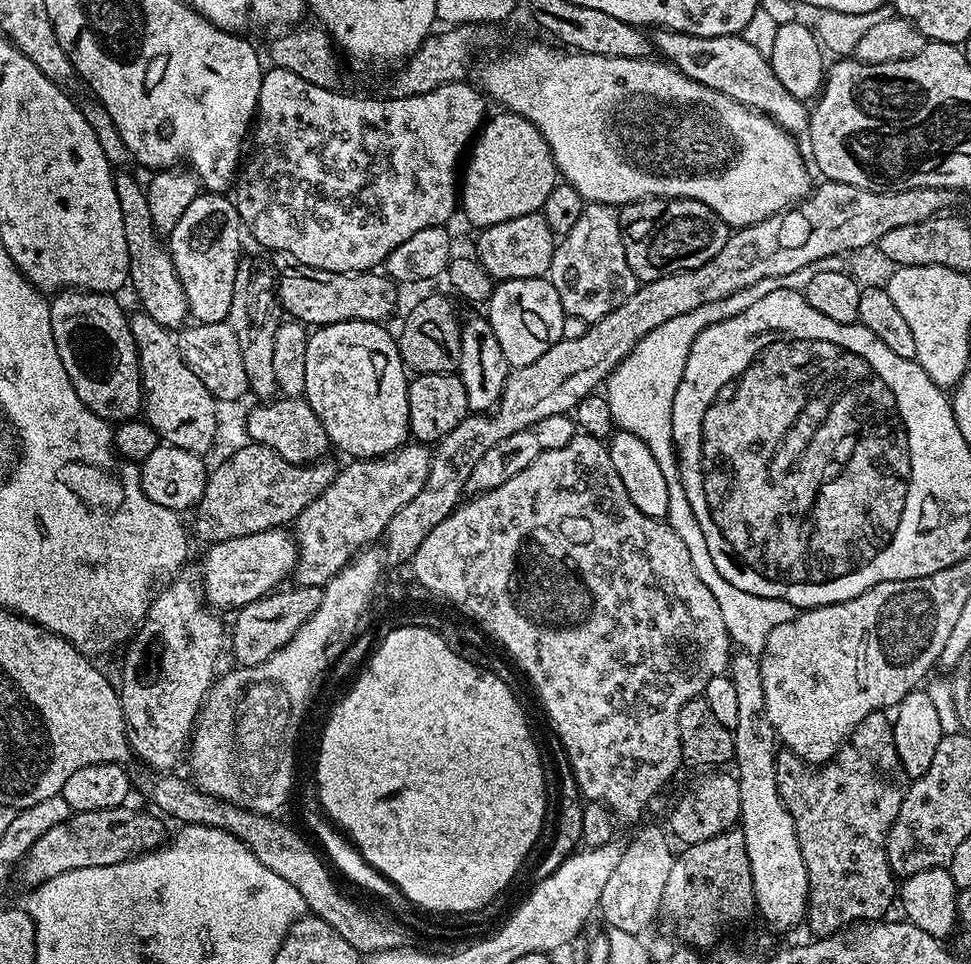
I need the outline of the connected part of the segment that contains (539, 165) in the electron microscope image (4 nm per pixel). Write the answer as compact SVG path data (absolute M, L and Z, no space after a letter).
M500 112L485 121L462 176L460 210L476 230L541 211L550 190L558 183L554 154L537 127L516 112Z

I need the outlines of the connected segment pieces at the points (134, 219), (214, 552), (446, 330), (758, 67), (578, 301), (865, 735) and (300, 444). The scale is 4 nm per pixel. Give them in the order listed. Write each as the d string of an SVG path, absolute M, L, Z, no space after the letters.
M128 170L117 171L114 179L118 206L122 209L122 231L126 233L128 274L131 287L136 287L136 296L140 299L139 307L148 312L150 318L154 318L154 322L158 322L164 328L179 329L189 319L186 294L182 290L182 282L174 270L172 254L162 243L154 226L154 218L150 218L150 202L145 185L139 184L128 173Z
M284 528L262 530L242 538L218 540L211 545L204 560L202 591L205 601L213 609L245 608L250 602L260 600L269 592L279 589L284 579L296 570L296 542L291 531Z
M424 296L408 312L404 320L404 329L398 332L400 357L404 360L405 369L416 374L455 373L460 367L460 325L461 317L456 317L456 308L444 296Z
M656 28L650 37L653 49L657 53L660 51L659 55L683 76L718 90L738 103L753 108L755 112L764 113L790 133L807 133L809 105L794 98L794 94L790 94L790 90L778 82L778 74L774 74L771 59L758 54L758 50L754 50L754 46L750 46L743 35L698 38L694 34L682 34L669 28Z
M585 203L582 218L578 218L574 230L557 243L547 279L552 281L554 290L558 290L565 313L587 322L601 320L630 298L638 281L630 270L630 262L626 262L620 217L613 205Z
M887 711L866 714L862 722L848 736L848 741L826 764L813 766L801 756L787 750L776 754L776 785L778 794L794 818L794 830L798 834L798 846L802 850L802 862L806 862L808 879L808 910L806 925L816 938L835 936L847 924L880 922L885 919L888 907L898 896L898 880L892 874L888 861L888 832L902 810L902 802L908 793L910 778L894 750L892 720Z
M276 398L271 402L260 402L257 406L249 407L248 410L248 430L249 441L257 444L268 444L286 462L295 464L314 464L318 460L323 460L329 455L330 445L326 426L310 410L308 401L303 398Z

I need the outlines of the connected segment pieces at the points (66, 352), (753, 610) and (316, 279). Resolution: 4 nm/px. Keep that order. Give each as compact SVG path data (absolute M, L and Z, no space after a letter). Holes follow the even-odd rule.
M60 290L51 297L50 326L54 330L54 346L58 346L58 358L62 358L62 366L82 402L98 418L109 422L123 422L133 419L141 411L142 393L140 390L140 359L136 343L132 337L132 325L129 317L124 316L115 295L106 292L90 292L87 290ZM81 352L88 356L92 352L92 368L83 364L76 355Z
M811 264L802 270L794 270L794 274L786 274L782 278L762 278L762 282L754 282L754 286L750 286L746 290L738 290L718 302L706 302L706 306L698 306L698 310L690 310L690 314L678 314L678 318L670 318L670 322L662 322L662 326L658 326L658 330L650 330L650 334L646 334L646 338L642 338L638 342L638 346L634 346L631 354L612 371L606 381L606 389L608 388L606 399L615 427L642 438L642 442L646 442L650 454L654 454L663 476L666 477L666 488L670 490L670 506L666 522L672 527L674 534L678 534L678 538L682 538L682 542L686 542L686 550L690 550L690 562L694 562L694 574L698 574L698 578L702 578L702 582L706 582L710 594L714 594L714 602L718 602L718 610L722 610L722 622L726 622L729 641L737 649L753 654L763 652L767 639L770 638L770 632L778 626L782 626L784 622L794 619L798 609L785 600L762 598L758 594L746 594L746 590L738 590L738 586L730 586L730 582L726 582L726 578L722 578L722 574L718 574L718 566L714 566L714 558L710 558L710 550L706 546L706 534L702 534L702 526L698 526L698 518L694 518L694 510L690 510L690 498L686 498L686 486L682 486L680 481L676 443L672 437L672 407L676 391L686 370L688 355L694 346L696 336L702 329L722 322L734 314L742 314L742 310L754 306L754 302L758 302L758 298L766 298L766 294L774 294L774 290L783 288L802 290L806 286L806 282L810 282L810 278L814 278L816 271L818 271L817 265Z
M285 252L275 253L274 267L278 273L278 292L282 297L283 311L308 326L347 320L384 322L387 321L388 311L396 304L397 285L376 270L331 272L300 264L298 258L287 256Z

